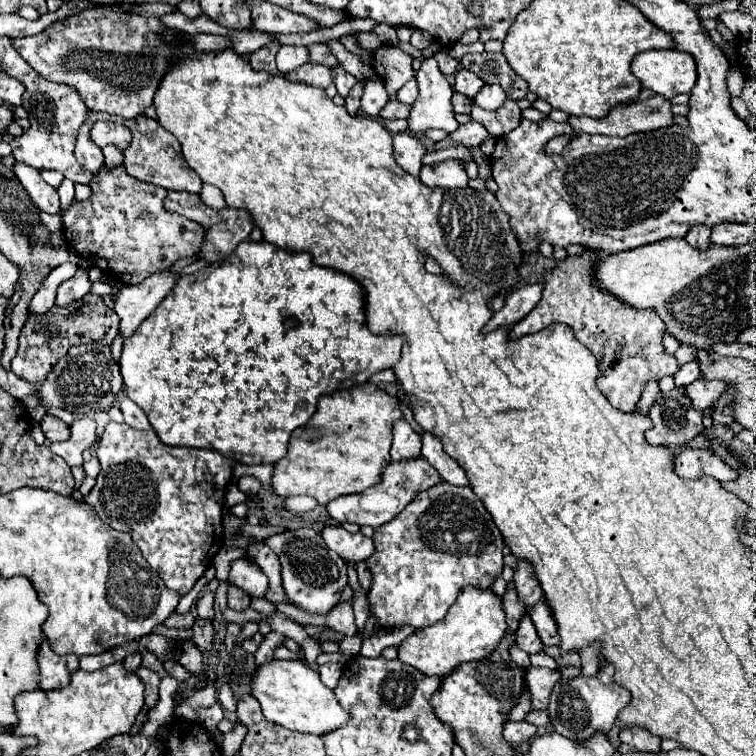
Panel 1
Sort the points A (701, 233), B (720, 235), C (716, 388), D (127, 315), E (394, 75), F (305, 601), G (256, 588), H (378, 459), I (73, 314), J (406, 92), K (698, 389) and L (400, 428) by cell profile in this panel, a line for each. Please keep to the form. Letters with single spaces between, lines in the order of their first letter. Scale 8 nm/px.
A
B
C K
D
E
F
G
H
I
J
L

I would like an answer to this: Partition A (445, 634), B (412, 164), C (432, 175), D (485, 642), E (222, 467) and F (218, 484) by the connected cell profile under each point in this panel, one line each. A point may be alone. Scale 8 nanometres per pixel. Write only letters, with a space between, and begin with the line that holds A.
A D
B
C
E F

